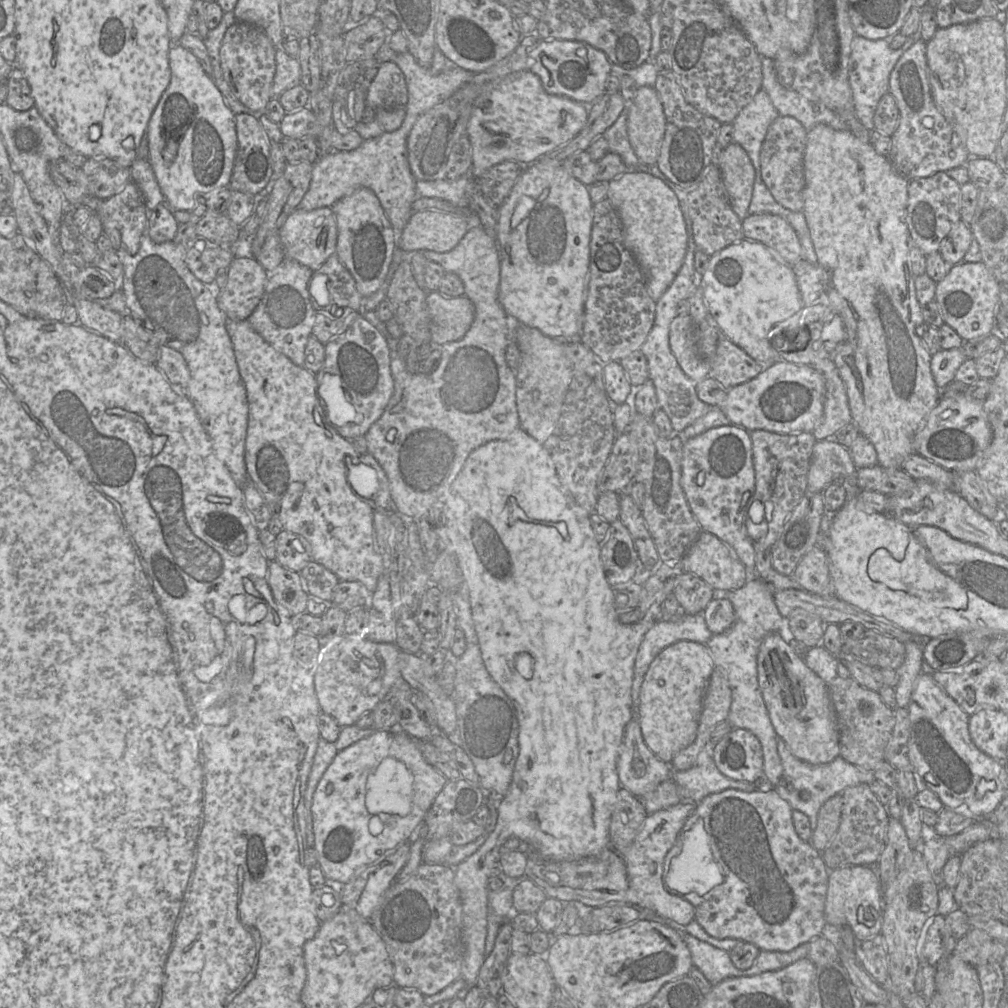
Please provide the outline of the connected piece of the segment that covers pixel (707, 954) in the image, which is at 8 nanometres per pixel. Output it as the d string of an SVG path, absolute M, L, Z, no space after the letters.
M685 930L679 934L690 951L694 967L700 970L711 985L729 977L743 977L742 970L735 967L728 952L691 936Z

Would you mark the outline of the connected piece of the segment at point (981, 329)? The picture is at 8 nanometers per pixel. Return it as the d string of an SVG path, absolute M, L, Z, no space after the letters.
M960 262L952 265L947 275L936 283L935 301L941 309L944 323L962 338L971 340L993 333L994 308L999 300L999 286L982 262Z

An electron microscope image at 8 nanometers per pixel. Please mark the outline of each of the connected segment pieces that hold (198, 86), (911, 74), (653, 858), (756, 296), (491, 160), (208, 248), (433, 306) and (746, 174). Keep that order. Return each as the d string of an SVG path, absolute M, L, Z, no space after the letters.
M173 44L168 59L170 80L147 124L148 160L165 197L165 203L174 211L192 211L204 194L230 185L237 154L235 115L224 102L212 78L189 50L180 44Z
M918 39L897 61L889 80L889 93L895 98L900 112L899 126L891 137L890 161L908 180L929 177L937 172L966 165L970 158L965 142L960 139L933 100L926 52L926 42Z
M680 802L647 815L628 852L623 856L629 885L637 894L639 906L653 910L659 916L670 919L681 926L686 926L695 918L695 908L683 896L670 891L665 886L663 864L667 852L674 845L687 819L693 814L695 805L691 802Z
M742 239L710 256L707 271L701 277L701 288L708 312L721 333L763 366L780 360L778 352L768 340L771 328L804 307L792 268L793 266L779 262L762 243Z
M529 70L505 77L489 93L475 101L467 125L472 150L471 173L479 180L490 168L504 161L530 165L572 140L583 129L591 104L548 94L540 78Z
M205 237L198 238L206 241L203 251L199 252L194 246L189 247L185 262L196 278L204 284L211 284L220 269L229 268L235 256L232 247L222 247Z
M438 291L427 292L426 302L430 316L431 340L436 347L462 339L475 318L474 304L466 296L446 297Z
M731 143L724 148L719 168L729 203L740 221L743 221L748 216L753 195L753 164L741 145Z

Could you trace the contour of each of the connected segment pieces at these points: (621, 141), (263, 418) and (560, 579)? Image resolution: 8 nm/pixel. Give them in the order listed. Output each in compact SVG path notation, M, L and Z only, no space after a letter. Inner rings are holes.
M626 106L615 123L602 134L608 142L609 153L619 155L628 170L647 172L652 175L651 168L641 165L630 145L627 133L627 118L628 108Z
M227 319L226 329L230 336L236 362L238 365L240 377L245 385L247 395L247 435L245 439L245 462L248 474L248 480L252 481L260 491L266 504L268 505L272 518L281 522L283 529L291 533L303 536L311 545L312 561L323 565L325 568L333 572L340 581L357 581L361 583L367 594L372 594L378 584L380 575L383 573L382 558L378 551L374 537L374 511L373 501L359 497L351 488L348 481L350 468L357 463L359 454L354 449L351 440L342 437L337 430L330 424L325 415L320 401L317 396L316 375L307 370L304 366L295 365L285 355L277 352L270 344L268 344L248 323L247 320L234 321ZM313 525L313 532L309 532L309 526Z
M518 429L505 440L493 440L478 447L467 457L463 468L449 486L446 494L441 498L444 503L444 515L447 536L453 547L464 583L467 585L469 595L469 618L475 637L478 642L483 665L491 679L502 689L513 705L517 722L517 757L513 767L513 777L507 794L498 805L498 817L495 828L484 844L471 856L454 867L455 885L459 890L462 903L462 940L464 954L461 966L461 977L468 987L476 986L480 968L484 962L485 938L487 934L488 917L488 879L489 873L501 853L501 846L509 838L517 838L522 844L527 844L538 855L550 861L569 862L582 858L598 856L603 850L609 848L609 826L611 815L617 801L617 794L621 788L617 774L617 758L623 740L627 722L632 717L629 701L631 679L636 650L644 633L663 617L662 604L650 607L642 619L635 624L622 624L617 618L617 609L611 605L611 586L604 577L600 559L600 543L593 532L590 514L579 506L570 494L561 485L554 463L549 452L528 435L525 430ZM509 497L514 497L517 505L526 516L533 519L521 519L509 522ZM564 521L568 530L568 538L562 535L553 526L540 522ZM529 659L532 676L526 678L519 674L514 667L513 660Z

